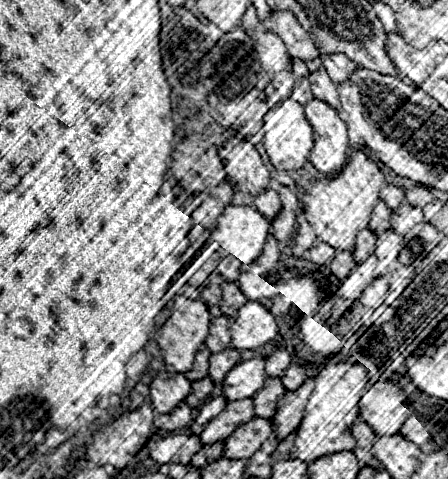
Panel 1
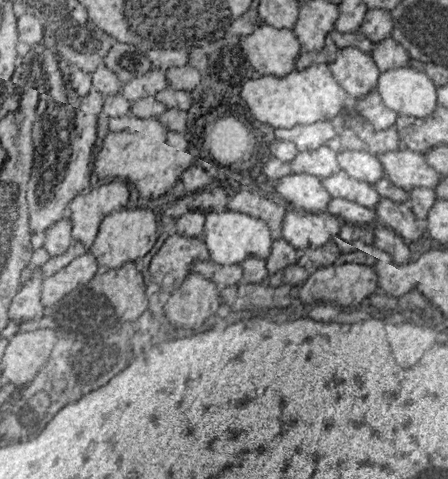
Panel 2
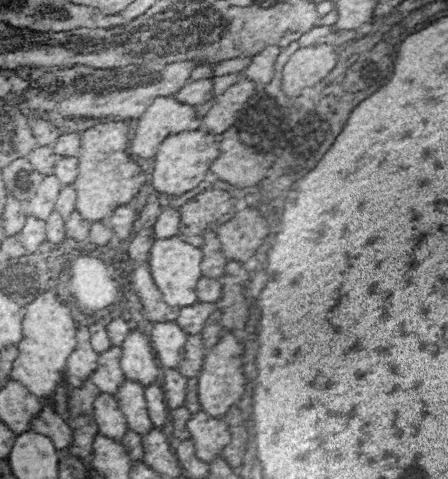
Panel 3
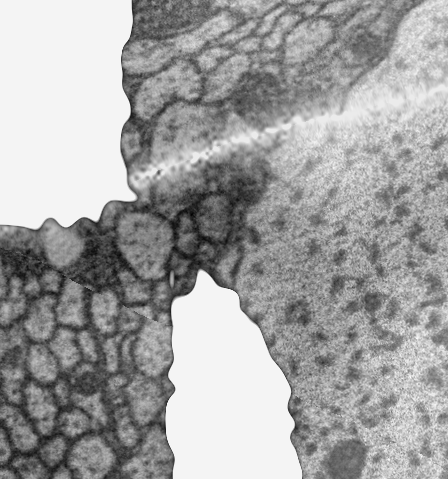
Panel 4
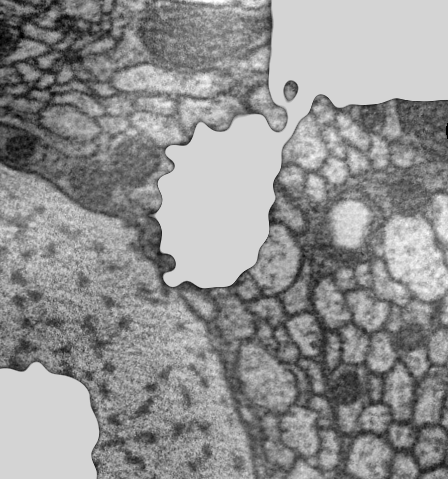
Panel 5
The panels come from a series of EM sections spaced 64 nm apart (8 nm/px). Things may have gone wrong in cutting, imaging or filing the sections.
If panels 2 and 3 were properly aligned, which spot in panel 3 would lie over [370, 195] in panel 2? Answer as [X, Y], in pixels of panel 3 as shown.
[142, 433]

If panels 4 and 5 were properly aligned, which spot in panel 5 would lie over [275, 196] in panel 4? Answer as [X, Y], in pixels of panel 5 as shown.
[131, 260]

